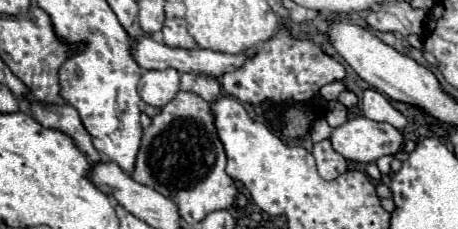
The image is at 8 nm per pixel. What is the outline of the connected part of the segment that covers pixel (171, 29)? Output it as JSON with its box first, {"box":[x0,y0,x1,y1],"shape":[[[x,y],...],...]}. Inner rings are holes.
{"box":[163,18,197,48],"shape":[[[171,18],[165,20],[163,24],[163,34],[165,34],[165,44],[175,46],[175,48],[195,48],[197,42],[189,36],[187,32],[187,22],[183,18]]]}

